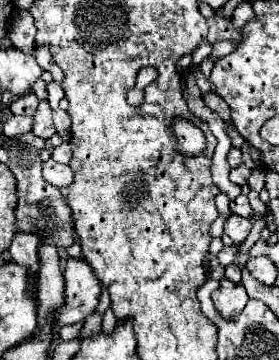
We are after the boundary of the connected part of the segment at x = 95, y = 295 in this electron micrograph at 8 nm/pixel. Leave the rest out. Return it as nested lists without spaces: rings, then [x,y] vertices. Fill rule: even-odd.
[[[68,258],[64,268],[66,278],[66,304],[60,308],[56,316],[56,326],[66,326],[74,322],[82,322],[86,316],[90,316],[100,300],[100,282],[94,274],[94,270],[88,266],[86,260],[80,258]]]

